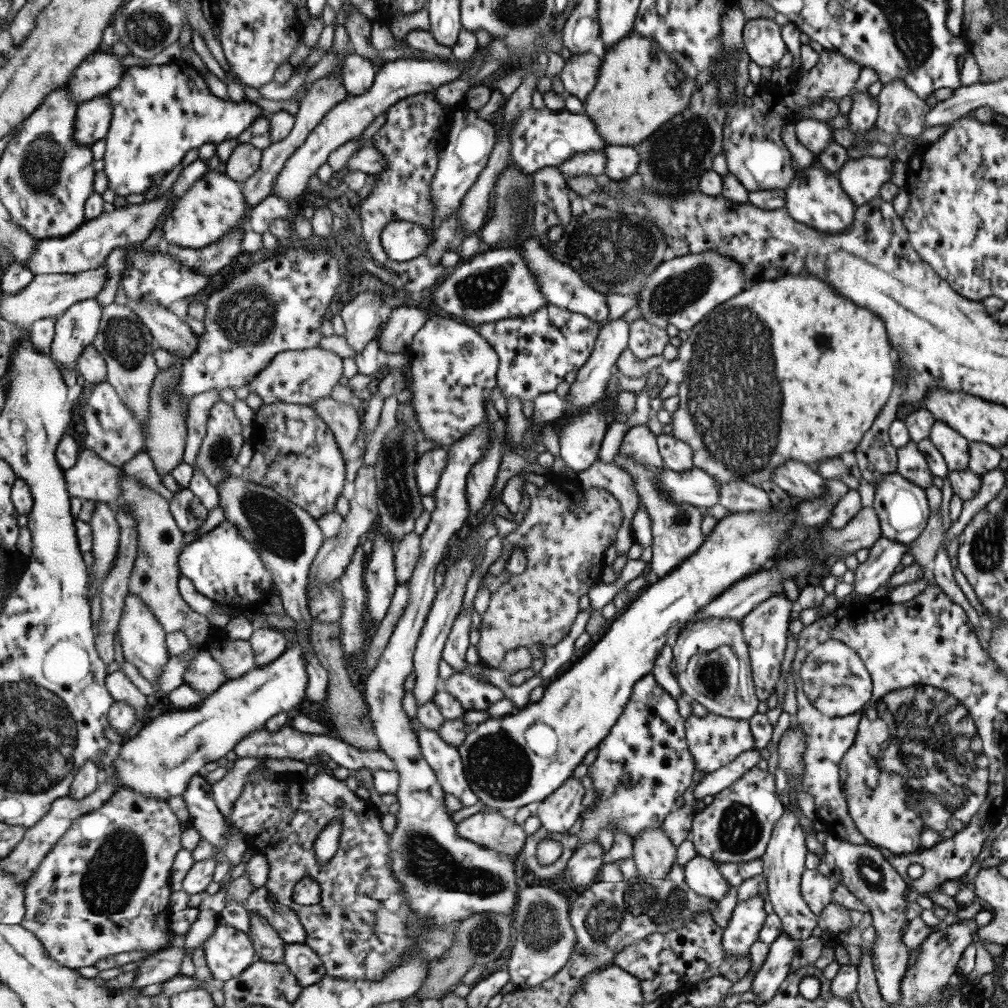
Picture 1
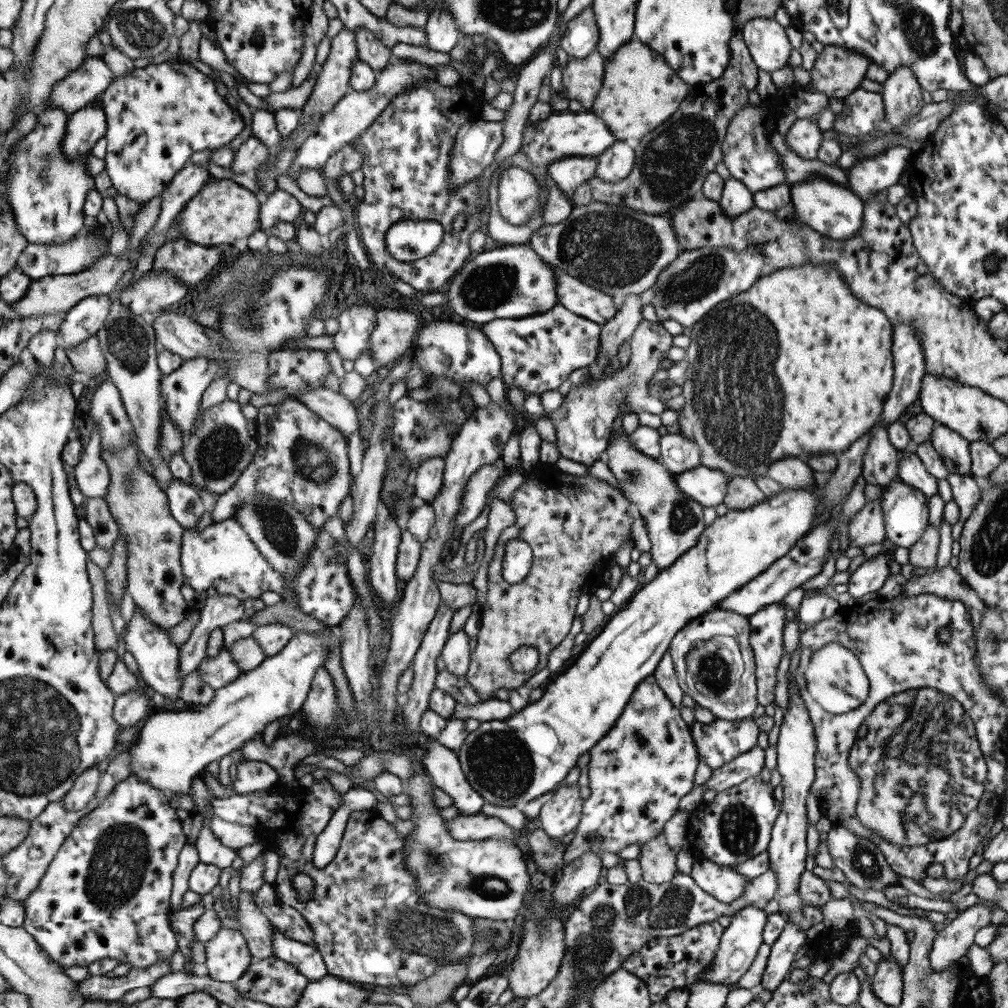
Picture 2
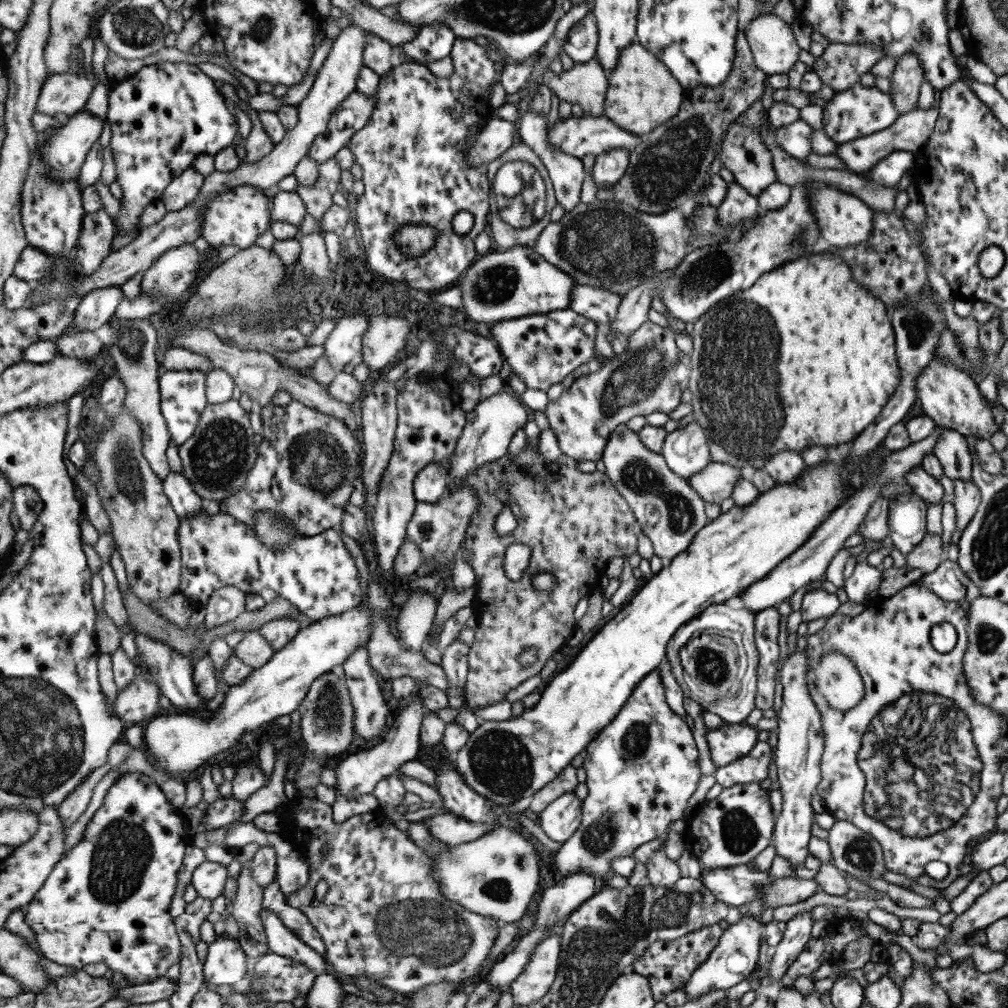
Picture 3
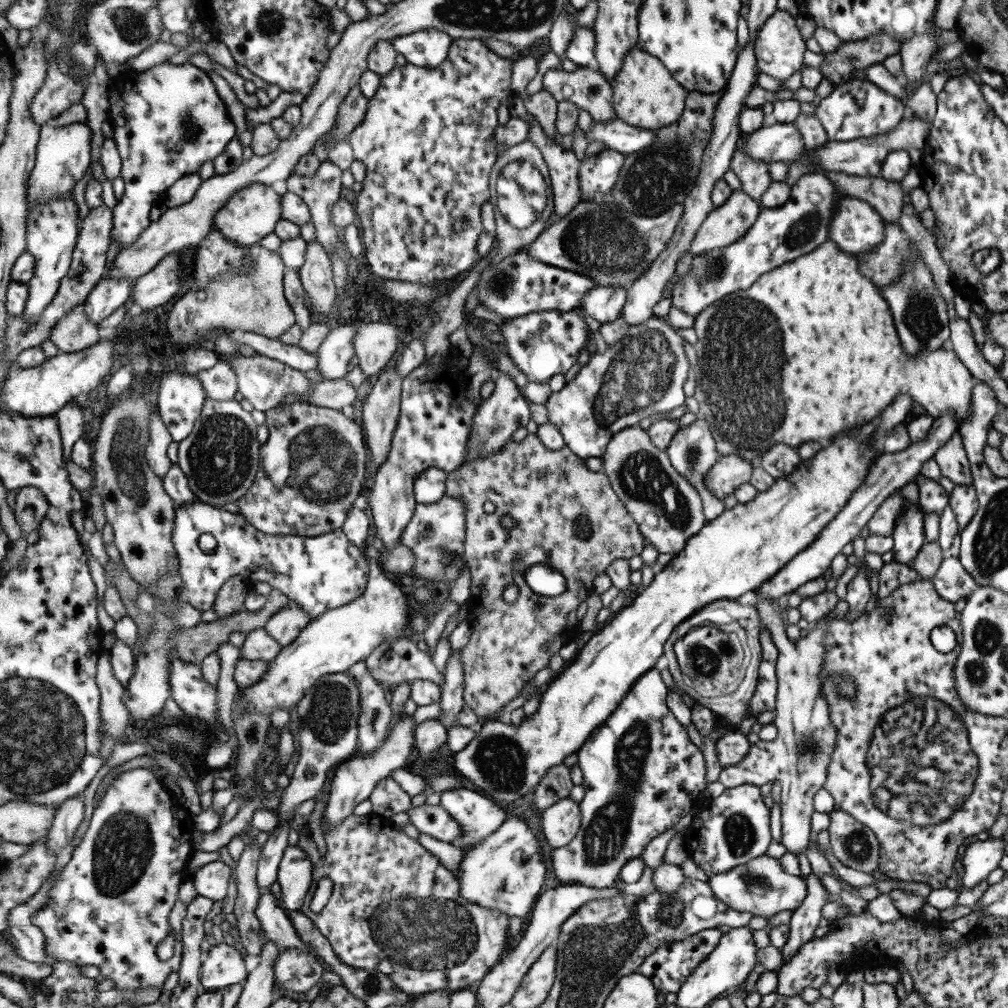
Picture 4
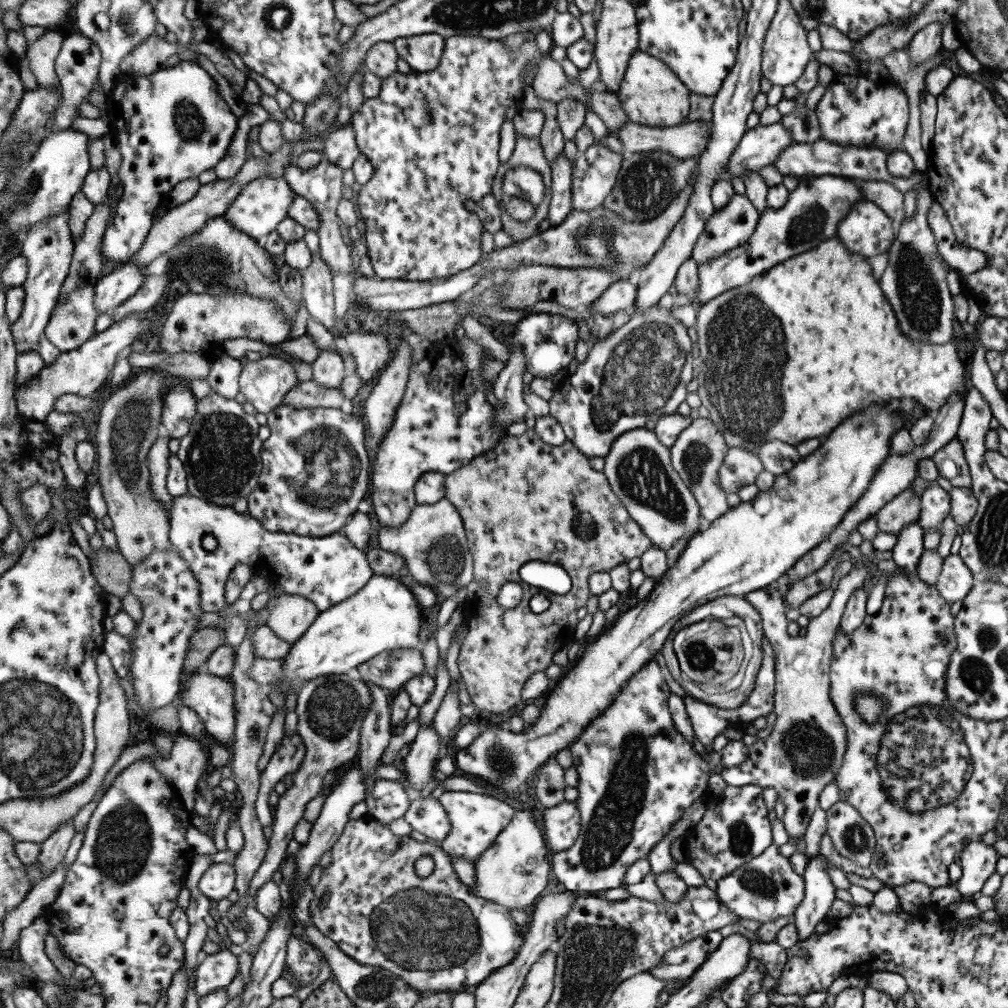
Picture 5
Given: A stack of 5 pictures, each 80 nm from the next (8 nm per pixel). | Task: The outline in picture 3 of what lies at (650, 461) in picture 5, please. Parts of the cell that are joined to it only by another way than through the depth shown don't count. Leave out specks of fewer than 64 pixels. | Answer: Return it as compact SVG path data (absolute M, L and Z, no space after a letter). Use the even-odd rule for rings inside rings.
M618 424L605 443L601 460L604 464L604 473L632 509L640 525L640 532L651 542L654 555L661 559L663 566L667 566L671 559L687 549L695 533L709 520L704 513L703 500L695 494L686 479L671 472L660 453L647 450L638 440L636 432L627 429L624 424Z

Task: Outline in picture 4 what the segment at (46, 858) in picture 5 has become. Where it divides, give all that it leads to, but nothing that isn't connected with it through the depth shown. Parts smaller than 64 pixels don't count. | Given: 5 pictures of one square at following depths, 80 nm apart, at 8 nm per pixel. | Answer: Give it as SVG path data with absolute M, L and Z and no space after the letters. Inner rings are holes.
M82 794L79 797L67 799L59 806L48 840L50 849L57 856L71 842L83 820L85 820L85 802Z

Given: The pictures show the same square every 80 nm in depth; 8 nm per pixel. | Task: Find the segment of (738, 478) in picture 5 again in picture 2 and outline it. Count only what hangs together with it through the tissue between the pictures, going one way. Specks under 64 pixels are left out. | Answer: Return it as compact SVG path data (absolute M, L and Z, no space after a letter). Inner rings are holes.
M697 465L672 476L674 484L683 494L707 508L716 507L722 502L729 478L731 476L726 476L722 470L703 465Z

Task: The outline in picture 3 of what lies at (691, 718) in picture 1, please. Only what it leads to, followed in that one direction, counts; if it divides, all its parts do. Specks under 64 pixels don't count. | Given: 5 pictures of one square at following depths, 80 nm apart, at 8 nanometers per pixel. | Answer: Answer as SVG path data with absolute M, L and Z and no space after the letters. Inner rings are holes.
M723 722L718 728L707 728L704 738L713 766L719 768L745 756L756 743L757 733L755 727L745 722Z

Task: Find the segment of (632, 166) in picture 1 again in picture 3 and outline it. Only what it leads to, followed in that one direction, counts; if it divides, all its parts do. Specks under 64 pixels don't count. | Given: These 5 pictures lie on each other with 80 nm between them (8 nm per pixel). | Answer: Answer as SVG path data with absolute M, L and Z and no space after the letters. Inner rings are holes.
M611 149L597 155L592 170L597 188L609 189L623 176L629 162L629 153L627 149Z

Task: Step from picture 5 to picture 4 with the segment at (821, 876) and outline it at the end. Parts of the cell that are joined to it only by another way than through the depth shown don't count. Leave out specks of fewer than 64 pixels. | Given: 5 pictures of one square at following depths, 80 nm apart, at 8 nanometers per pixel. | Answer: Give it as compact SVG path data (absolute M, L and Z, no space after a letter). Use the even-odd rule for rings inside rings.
M811 872L804 879L807 894L801 901L800 906L792 911L788 922L789 932L787 932L785 944L780 948L781 964L791 958L800 946L809 942L813 938L813 930L817 922L821 920L821 906L825 904L825 897L829 894L821 884L819 874Z

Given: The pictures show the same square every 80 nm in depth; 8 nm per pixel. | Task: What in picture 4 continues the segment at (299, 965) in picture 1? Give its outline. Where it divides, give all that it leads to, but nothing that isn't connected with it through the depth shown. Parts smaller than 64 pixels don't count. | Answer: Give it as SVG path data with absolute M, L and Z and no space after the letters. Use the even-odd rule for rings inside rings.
M270 887L263 891L256 913L262 922L263 930L266 930L267 937L276 942L281 952L307 947L286 909L278 906L277 897L272 893Z

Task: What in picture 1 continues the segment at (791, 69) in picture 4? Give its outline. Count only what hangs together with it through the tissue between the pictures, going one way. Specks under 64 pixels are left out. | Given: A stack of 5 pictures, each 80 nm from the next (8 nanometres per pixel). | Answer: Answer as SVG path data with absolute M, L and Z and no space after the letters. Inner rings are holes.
M756 18L746 20L742 28L742 43L750 62L759 68L772 68L787 52L781 36L780 26L774 19Z

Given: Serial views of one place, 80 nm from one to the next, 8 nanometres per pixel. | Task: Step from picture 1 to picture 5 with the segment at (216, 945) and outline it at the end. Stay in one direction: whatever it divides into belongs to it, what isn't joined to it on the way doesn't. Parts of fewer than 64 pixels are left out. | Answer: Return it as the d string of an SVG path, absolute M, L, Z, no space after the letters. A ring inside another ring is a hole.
M229 949L204 955L196 968L197 994L207 996L219 988L226 988L239 976L239 958Z

